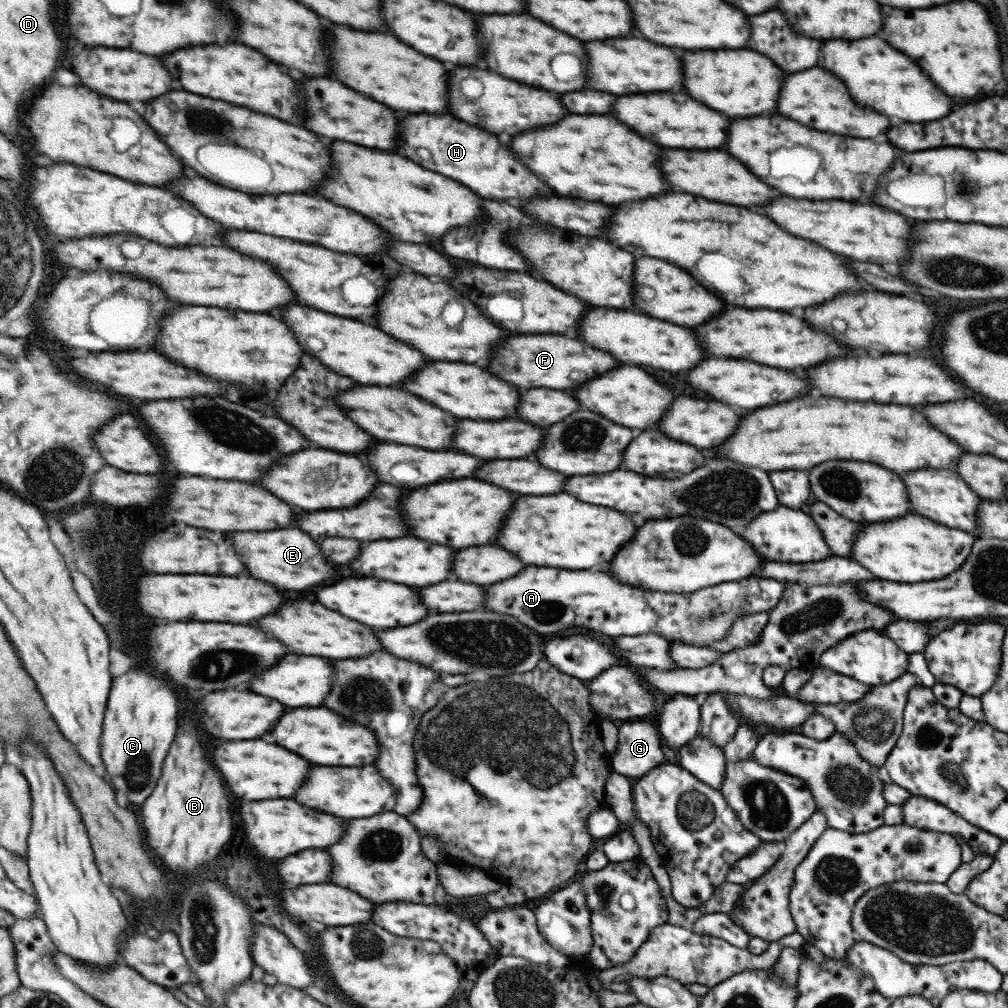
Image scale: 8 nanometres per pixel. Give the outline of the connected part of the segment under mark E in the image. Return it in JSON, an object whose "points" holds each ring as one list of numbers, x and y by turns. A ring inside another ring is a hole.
{"points":[[297,528,271,532,231,532,231,542,235,542,235,554,247,562,249,574,255,574,255,578,263,578,279,588,307,590,309,586,335,582,341,576,341,568,325,562,319,544]]}

